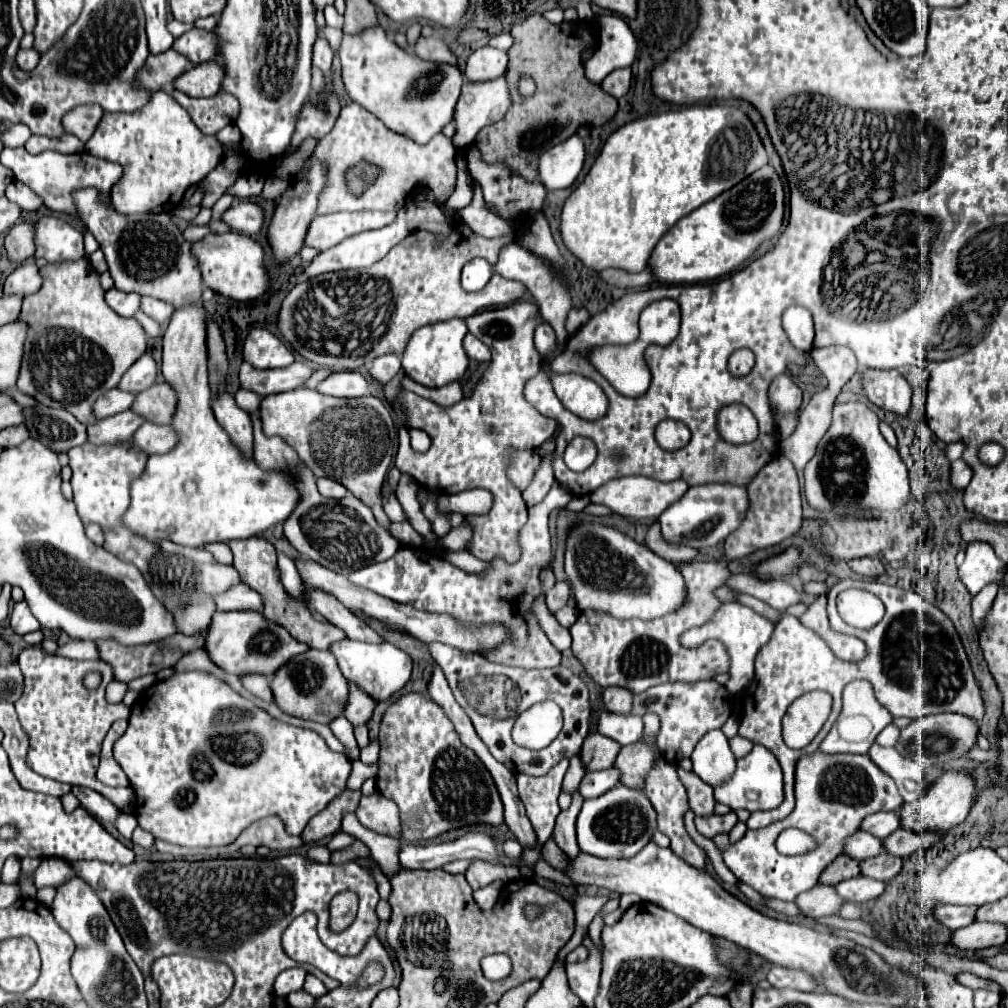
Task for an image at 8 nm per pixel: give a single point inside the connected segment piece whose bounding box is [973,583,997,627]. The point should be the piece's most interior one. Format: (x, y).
(982, 601)

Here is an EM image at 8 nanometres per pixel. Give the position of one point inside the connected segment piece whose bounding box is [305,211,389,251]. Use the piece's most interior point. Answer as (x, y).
(326, 231)

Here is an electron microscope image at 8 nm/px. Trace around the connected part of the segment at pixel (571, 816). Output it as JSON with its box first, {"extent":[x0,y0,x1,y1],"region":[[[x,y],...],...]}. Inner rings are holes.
{"extent":[551,791,583,859],"region":[[[573,791],[571,797],[573,797],[573,803],[567,811],[561,811],[561,817],[557,817],[557,825],[551,837],[569,859],[575,859],[579,855],[579,845],[575,839],[575,819],[583,805],[583,797],[579,791]]]}

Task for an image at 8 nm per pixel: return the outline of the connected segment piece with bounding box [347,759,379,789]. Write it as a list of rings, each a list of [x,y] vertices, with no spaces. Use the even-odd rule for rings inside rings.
[[[359,759],[353,761],[353,769],[351,769],[351,775],[349,775],[347,787],[351,787],[351,789],[361,789],[361,785],[363,785],[365,779],[377,775],[377,769],[379,769],[377,763],[373,763],[373,765],[365,765],[365,763],[361,763]]]

